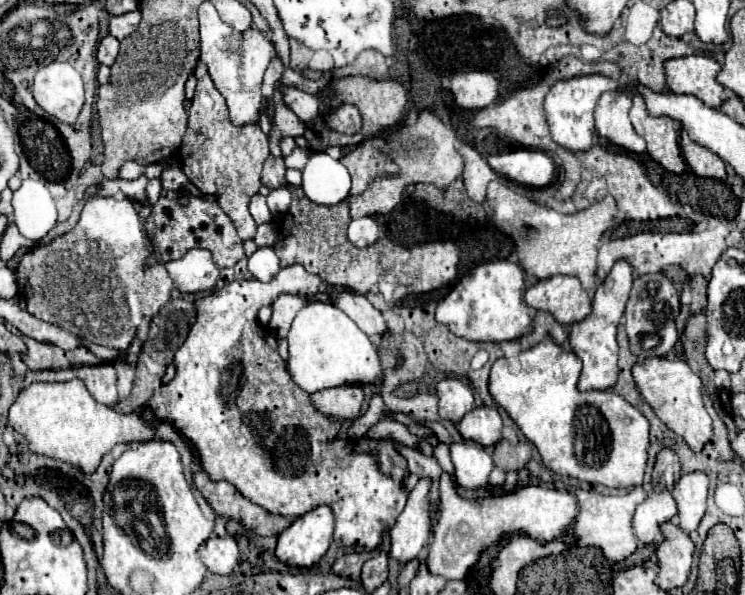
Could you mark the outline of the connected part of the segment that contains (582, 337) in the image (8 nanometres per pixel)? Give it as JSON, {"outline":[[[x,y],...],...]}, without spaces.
{"outline":[[[624,260],[616,262],[606,280],[596,288],[592,298],[592,312],[582,320],[570,326],[570,348],[582,360],[582,374],[578,388],[588,390],[608,390],[618,380],[618,344],[616,344],[616,326],[624,314],[628,294],[632,288],[632,266]]]}

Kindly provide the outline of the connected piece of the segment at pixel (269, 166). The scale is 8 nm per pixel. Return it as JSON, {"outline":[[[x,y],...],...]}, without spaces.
{"outline":[[[268,156],[262,170],[262,184],[268,188],[280,188],[286,186],[284,182],[284,160],[276,156]]]}

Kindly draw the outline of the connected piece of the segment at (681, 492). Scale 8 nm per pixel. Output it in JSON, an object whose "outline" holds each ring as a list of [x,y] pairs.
{"outline":[[[690,472],[682,474],[680,480],[672,488],[672,498],[678,506],[680,528],[684,532],[692,532],[698,528],[704,512],[706,512],[706,498],[708,498],[708,476],[704,472]]]}

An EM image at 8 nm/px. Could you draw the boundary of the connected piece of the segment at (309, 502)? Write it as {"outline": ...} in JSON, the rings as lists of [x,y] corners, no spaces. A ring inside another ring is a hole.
{"outline":[[[292,264],[282,268],[272,282],[264,284],[258,280],[238,280],[226,284],[208,298],[196,300],[196,324],[174,356],[176,376],[170,384],[160,386],[154,392],[150,404],[156,418],[170,422],[194,444],[202,470],[214,482],[226,480],[234,484],[242,496],[270,514],[290,518],[298,518],[304,512],[326,504],[332,508],[336,518],[336,546],[362,546],[374,550],[382,544],[384,528],[390,528],[406,506],[408,494],[404,482],[382,474],[378,458],[372,452],[356,454],[352,440],[336,440],[338,428],[332,426],[332,418],[316,410],[308,392],[292,384],[278,354],[276,336],[272,336],[272,332],[256,320],[258,308],[272,304],[272,300],[280,294],[312,296],[316,292],[332,292],[332,288],[332,284],[308,274],[300,264]]]}

